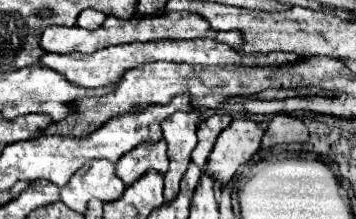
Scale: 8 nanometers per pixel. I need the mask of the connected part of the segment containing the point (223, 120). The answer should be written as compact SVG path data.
M212 115L208 117L206 121L200 123L198 127L198 145L196 149L192 151L192 163L196 163L198 167L204 167L206 161L208 161L208 155L220 135L220 131L224 131L228 125L232 123L232 117L230 115Z

